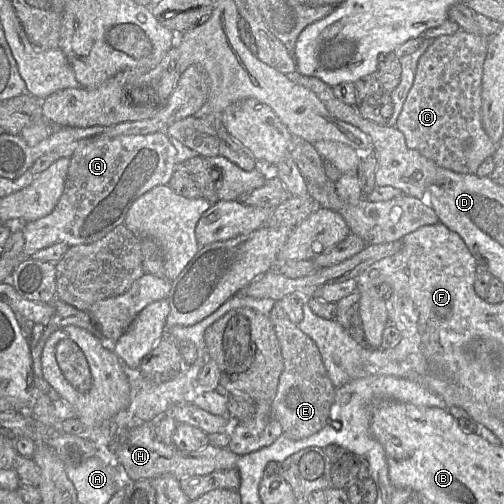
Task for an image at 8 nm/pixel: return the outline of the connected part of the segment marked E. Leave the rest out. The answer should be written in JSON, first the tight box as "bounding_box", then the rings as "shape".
{"bounding_box":[269,301,336,441],"shape":[[[279,301],[275,302],[269,318],[283,359],[283,371],[271,407],[282,427],[282,434],[297,441],[316,434],[330,424],[329,415],[336,388],[328,377],[317,345],[289,319]]]}

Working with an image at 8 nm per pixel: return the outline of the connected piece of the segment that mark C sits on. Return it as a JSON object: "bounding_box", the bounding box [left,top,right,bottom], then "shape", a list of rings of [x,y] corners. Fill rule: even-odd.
{"bounding_box":[396,29,497,174],"shape":[[[459,29],[433,41],[418,61],[414,83],[403,104],[396,127],[404,134],[406,145],[438,166],[460,174],[475,174],[480,164],[493,156],[497,145],[485,132],[481,121],[483,65],[488,38]]]}

